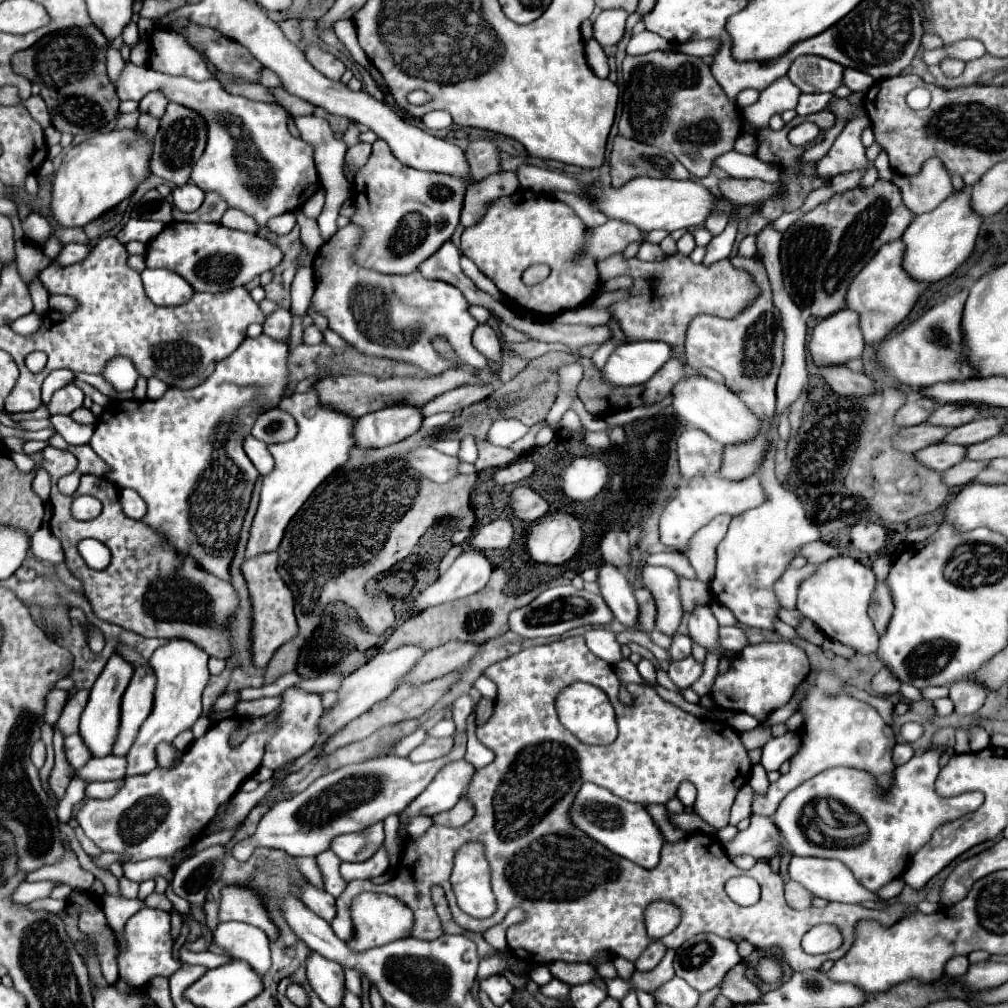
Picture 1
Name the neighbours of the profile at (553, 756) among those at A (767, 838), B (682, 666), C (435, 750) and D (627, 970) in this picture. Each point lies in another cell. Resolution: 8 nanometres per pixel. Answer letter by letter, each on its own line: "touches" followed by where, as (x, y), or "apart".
A: touches (725, 853)
B: apart
C: apart
D: touches (622, 957)

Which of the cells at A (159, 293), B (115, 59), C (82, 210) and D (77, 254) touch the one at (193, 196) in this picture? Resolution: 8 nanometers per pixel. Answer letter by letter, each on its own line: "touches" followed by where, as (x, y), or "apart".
A: apart
B: apart
C: apart
D: apart

